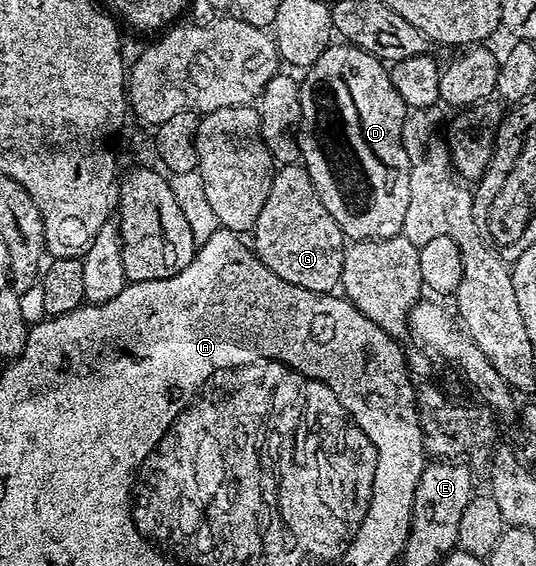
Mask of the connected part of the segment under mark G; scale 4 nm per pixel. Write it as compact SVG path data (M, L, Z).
M303 163L282 164L273 171L266 206L258 214L250 244L270 271L294 286L302 286L302 290L332 294L341 287L346 237L326 206L322 206Z

